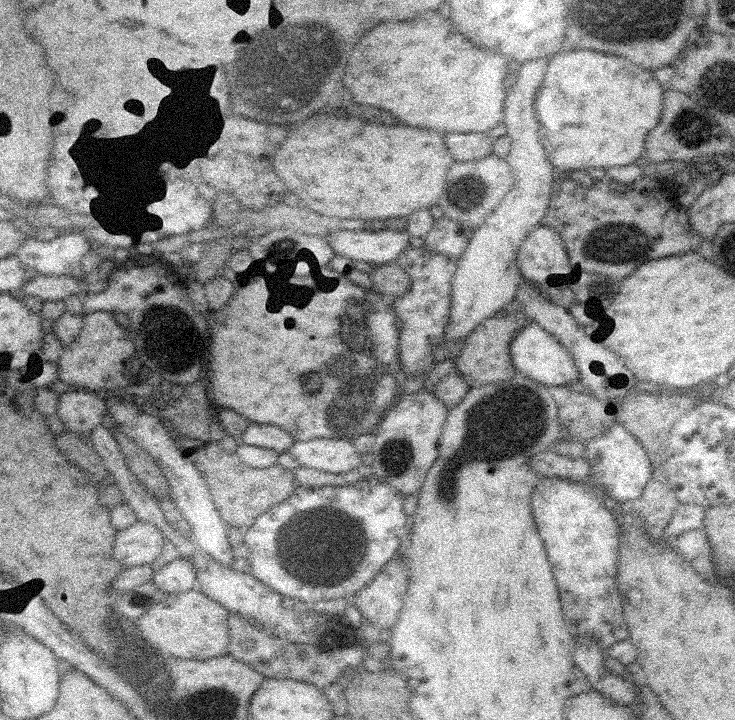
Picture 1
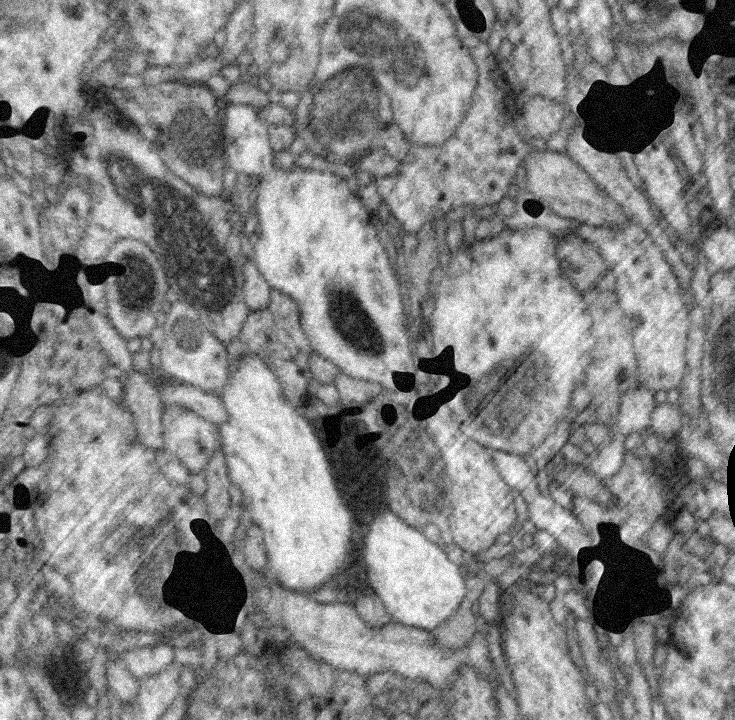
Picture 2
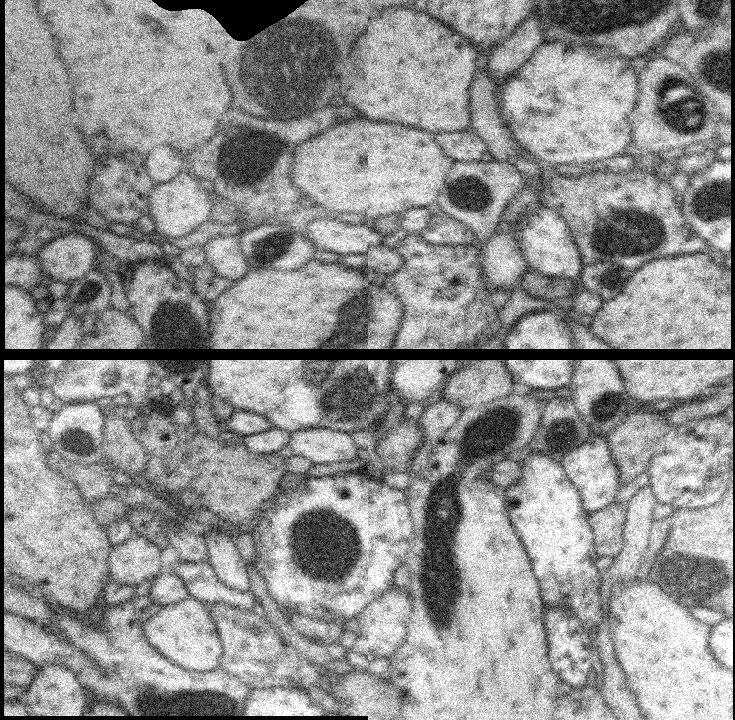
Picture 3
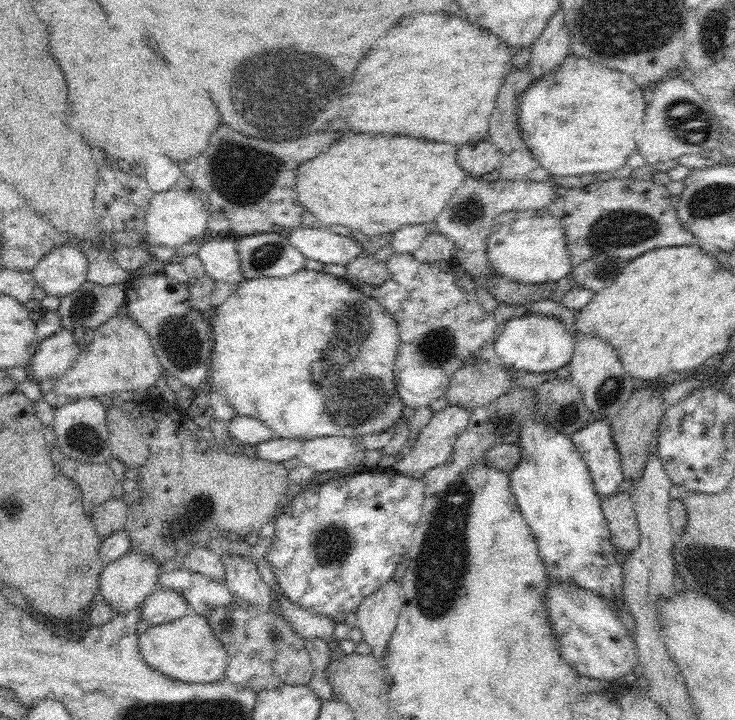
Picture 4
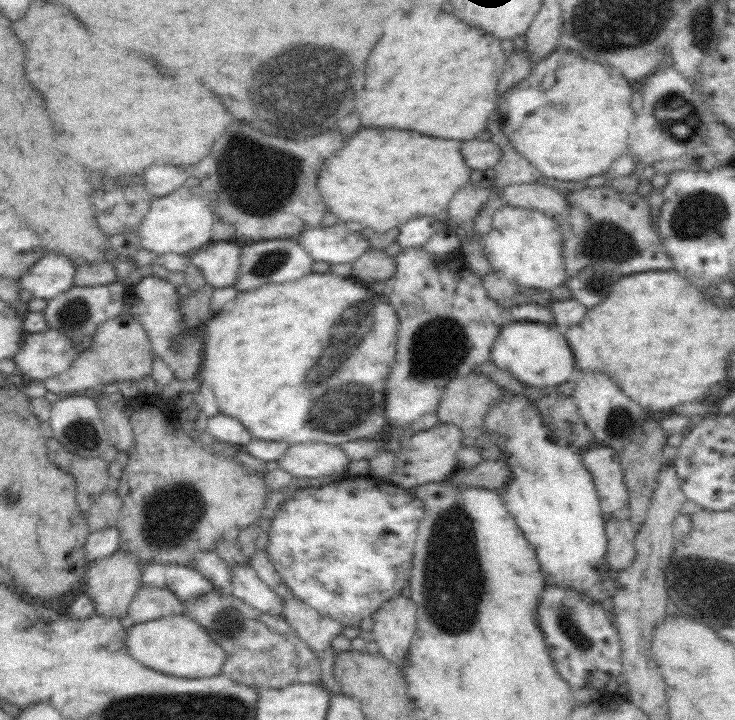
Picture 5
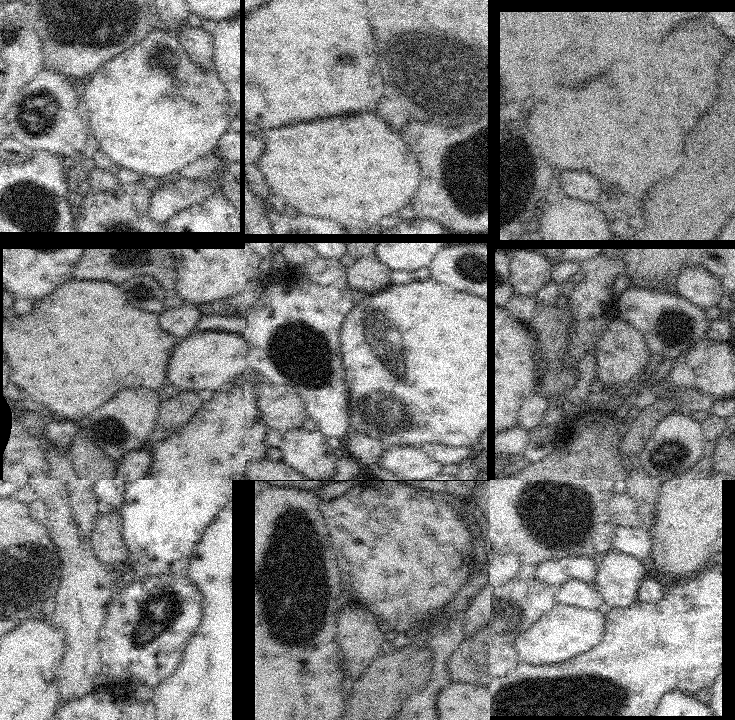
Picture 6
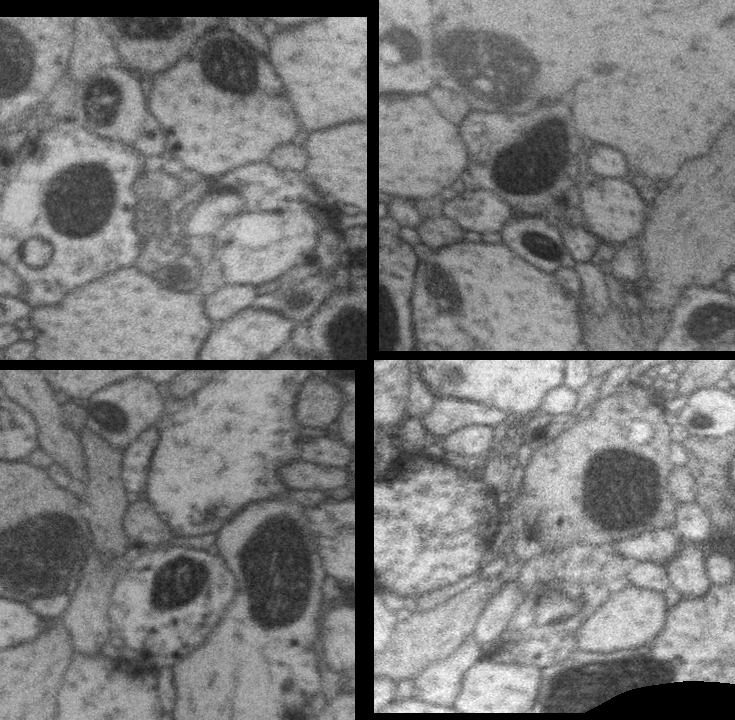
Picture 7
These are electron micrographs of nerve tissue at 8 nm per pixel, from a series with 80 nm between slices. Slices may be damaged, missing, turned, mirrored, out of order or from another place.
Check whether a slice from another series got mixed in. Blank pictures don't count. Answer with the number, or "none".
2

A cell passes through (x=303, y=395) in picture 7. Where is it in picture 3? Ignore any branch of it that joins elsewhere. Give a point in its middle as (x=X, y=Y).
(x=481, y=381)

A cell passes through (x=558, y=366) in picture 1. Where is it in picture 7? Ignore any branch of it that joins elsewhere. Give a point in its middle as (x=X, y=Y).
(x=244, y=338)

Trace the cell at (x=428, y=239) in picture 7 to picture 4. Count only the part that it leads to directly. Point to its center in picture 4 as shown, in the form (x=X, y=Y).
(x=365, y=270)

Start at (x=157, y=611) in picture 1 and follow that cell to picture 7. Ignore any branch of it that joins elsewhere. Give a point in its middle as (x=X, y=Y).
(x=629, y=620)

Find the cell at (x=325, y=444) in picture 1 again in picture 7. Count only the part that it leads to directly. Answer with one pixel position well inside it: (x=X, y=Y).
(x=471, y=441)

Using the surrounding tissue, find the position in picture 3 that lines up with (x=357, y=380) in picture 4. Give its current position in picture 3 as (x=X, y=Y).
(x=355, y=375)

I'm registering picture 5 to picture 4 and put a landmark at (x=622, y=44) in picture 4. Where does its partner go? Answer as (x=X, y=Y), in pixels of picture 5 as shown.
(x=614, y=35)

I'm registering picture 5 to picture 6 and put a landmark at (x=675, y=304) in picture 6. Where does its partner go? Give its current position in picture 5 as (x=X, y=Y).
(x=71, y=298)

